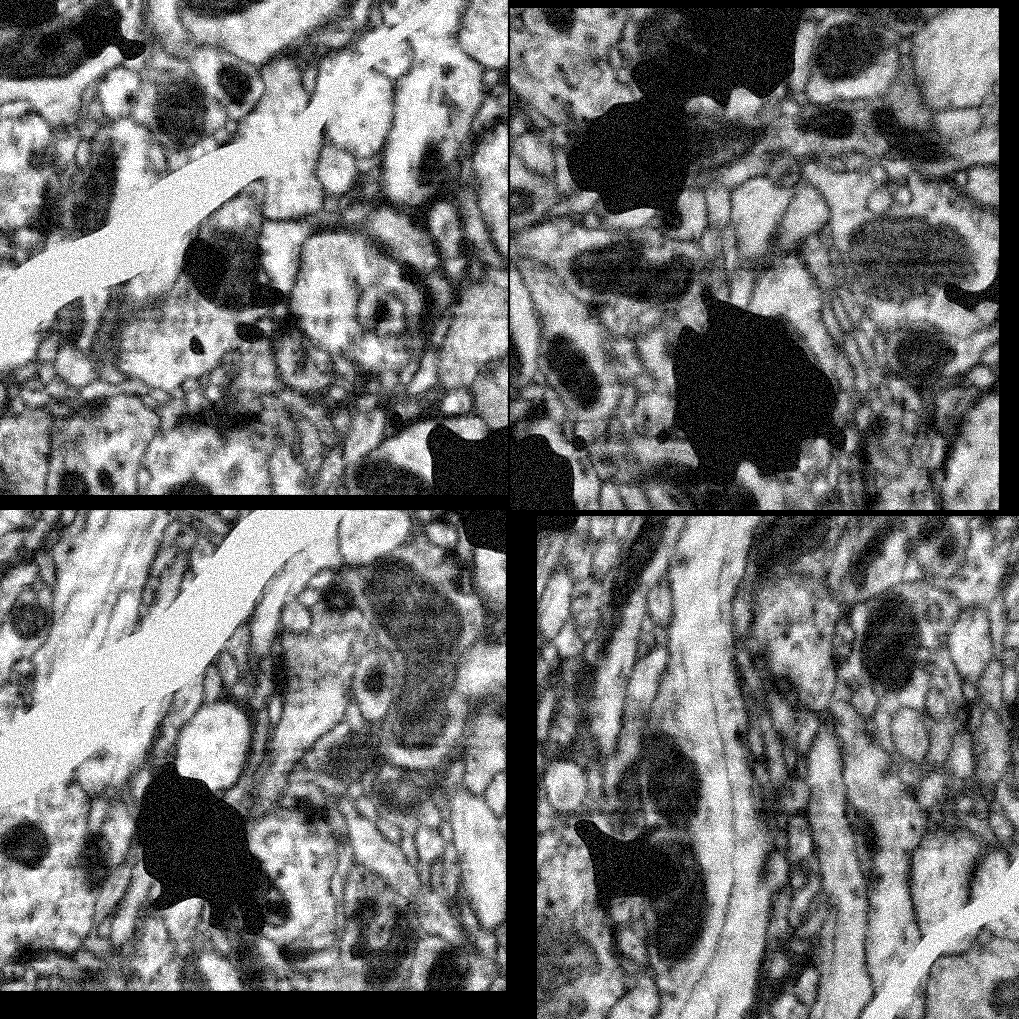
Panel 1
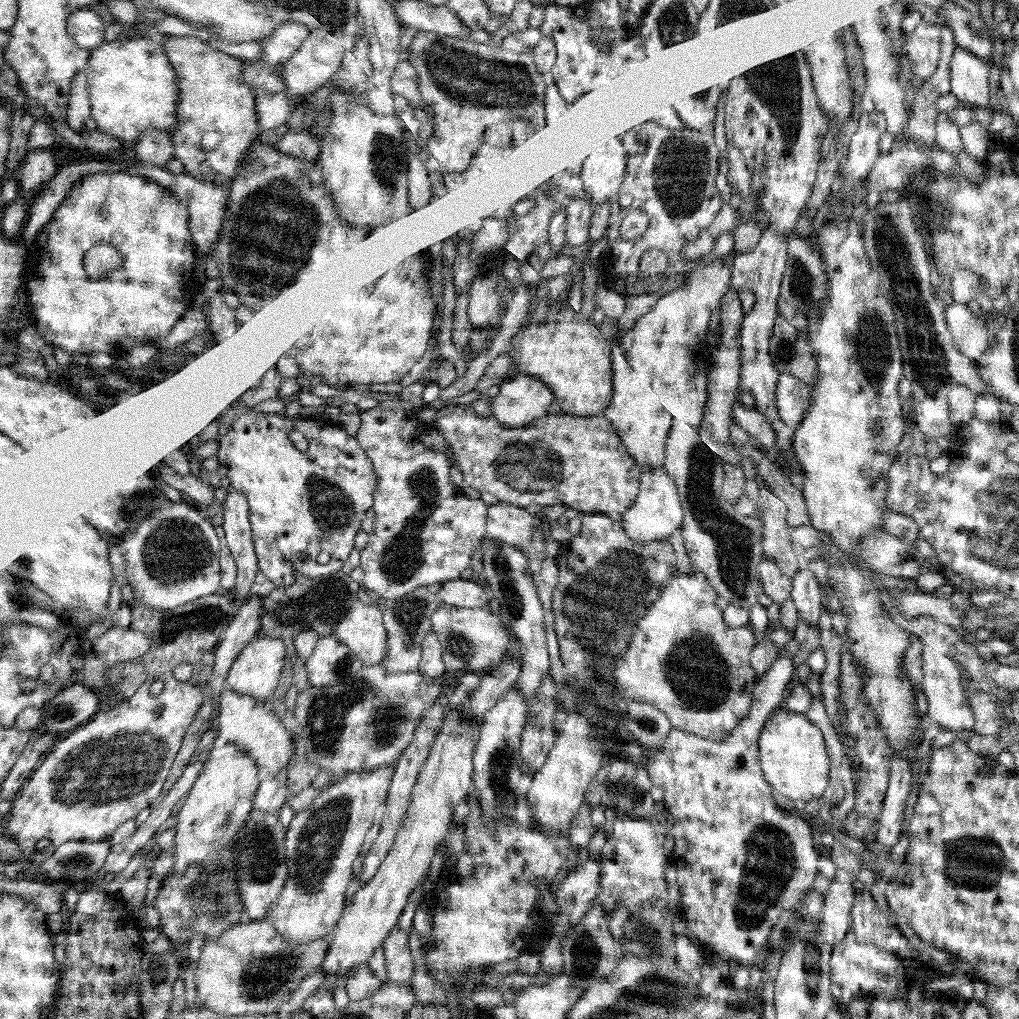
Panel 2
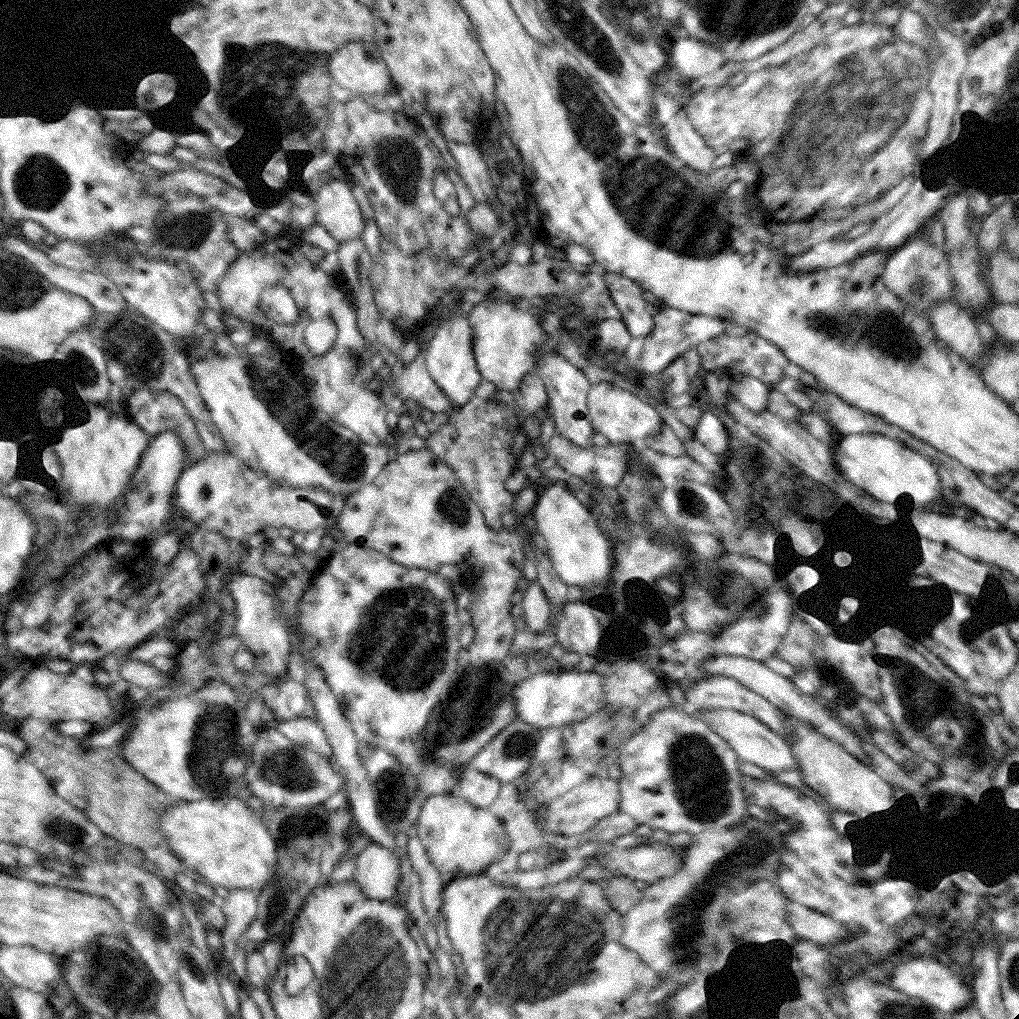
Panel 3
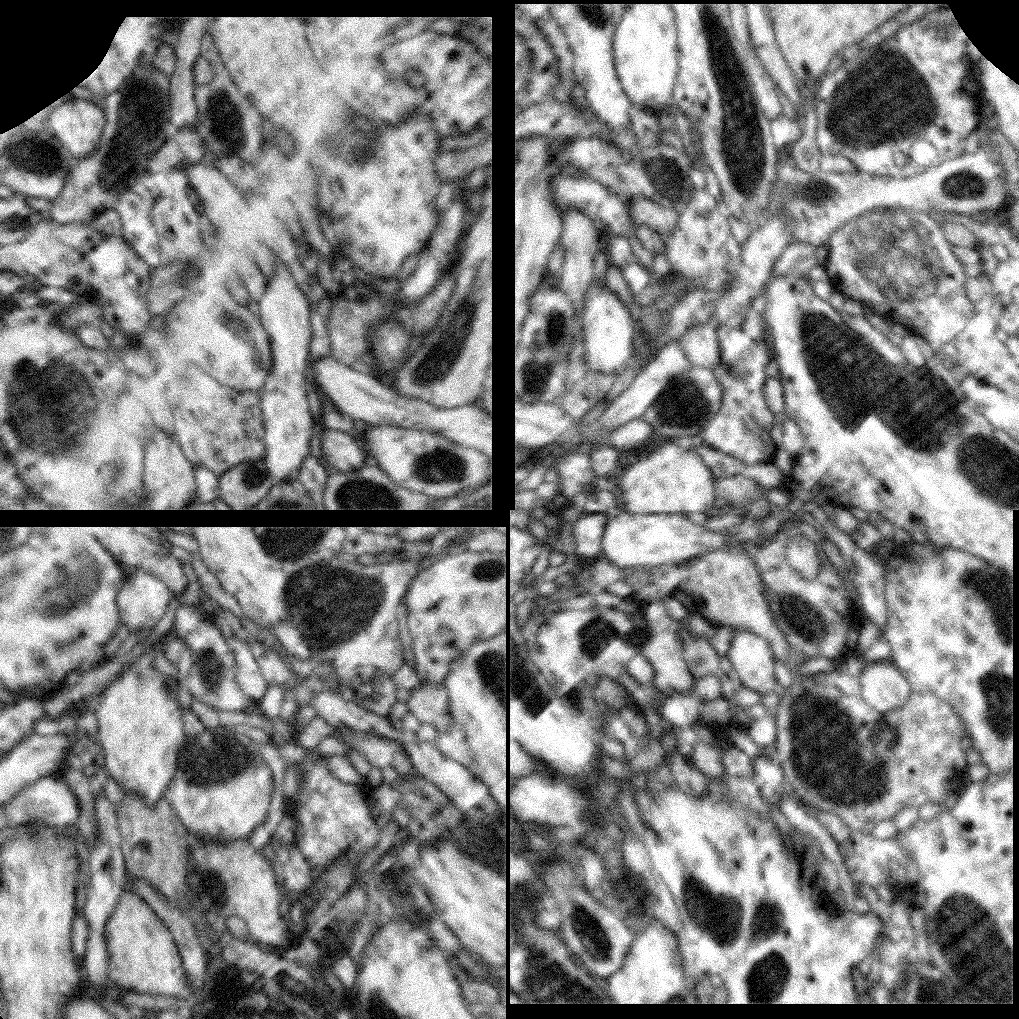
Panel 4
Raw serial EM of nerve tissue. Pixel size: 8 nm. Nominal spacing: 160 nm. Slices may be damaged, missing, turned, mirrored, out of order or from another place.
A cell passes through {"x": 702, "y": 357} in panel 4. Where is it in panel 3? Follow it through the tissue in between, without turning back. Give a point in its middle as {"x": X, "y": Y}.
{"x": 627, "y": 296}

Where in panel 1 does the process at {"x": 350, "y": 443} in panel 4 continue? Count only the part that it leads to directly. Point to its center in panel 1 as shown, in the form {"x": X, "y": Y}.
{"x": 535, "y": 149}

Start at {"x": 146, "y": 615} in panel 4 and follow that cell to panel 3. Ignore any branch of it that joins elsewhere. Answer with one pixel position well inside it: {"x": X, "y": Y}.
{"x": 376, "y": 873}

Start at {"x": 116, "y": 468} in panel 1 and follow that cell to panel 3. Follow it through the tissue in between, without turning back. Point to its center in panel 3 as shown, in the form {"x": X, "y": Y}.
{"x": 416, "y": 512}

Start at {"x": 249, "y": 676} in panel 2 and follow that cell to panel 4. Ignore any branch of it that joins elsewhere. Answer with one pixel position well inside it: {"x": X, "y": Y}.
{"x": 169, "y": 483}

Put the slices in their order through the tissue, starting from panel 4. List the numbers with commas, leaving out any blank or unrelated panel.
4, 3, 1, 2

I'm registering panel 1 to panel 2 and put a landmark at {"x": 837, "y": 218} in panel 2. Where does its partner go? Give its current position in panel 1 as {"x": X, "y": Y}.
{"x": 706, "y": 681}

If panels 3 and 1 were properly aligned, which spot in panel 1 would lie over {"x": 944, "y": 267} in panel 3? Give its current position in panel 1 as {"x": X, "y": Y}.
{"x": 6, "y": 614}

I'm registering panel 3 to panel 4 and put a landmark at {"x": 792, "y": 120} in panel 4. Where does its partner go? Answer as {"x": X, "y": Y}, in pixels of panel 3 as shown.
{"x": 923, "y": 243}

